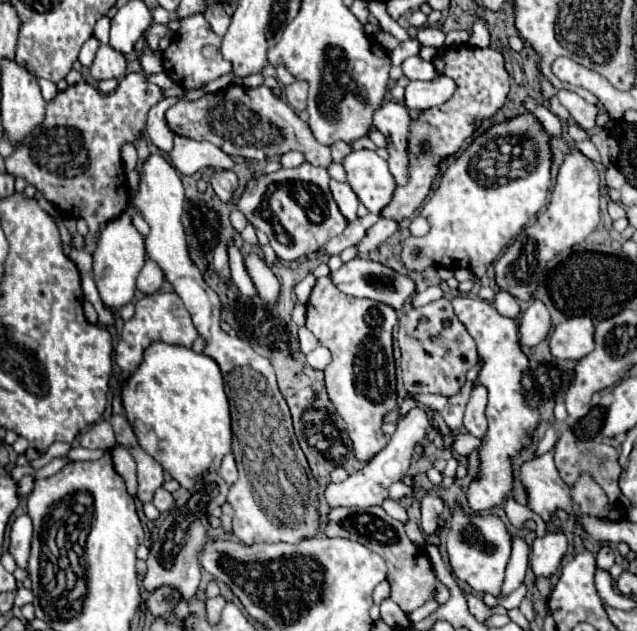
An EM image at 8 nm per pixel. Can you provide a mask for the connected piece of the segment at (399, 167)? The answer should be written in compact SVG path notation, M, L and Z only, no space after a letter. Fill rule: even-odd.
M383 103L373 115L373 125L387 139L387 153L389 153L387 163L389 163L389 171L395 177L397 185L407 183L409 121L411 117L403 103Z

